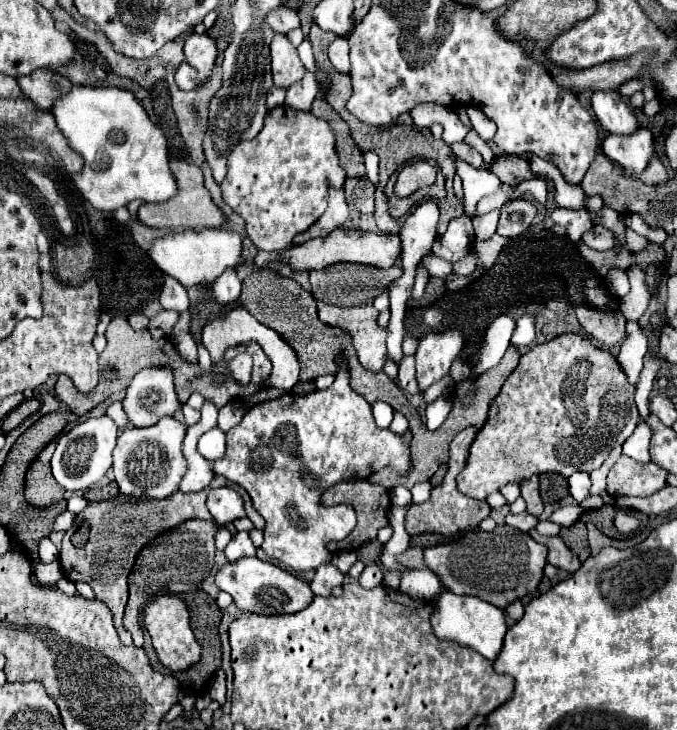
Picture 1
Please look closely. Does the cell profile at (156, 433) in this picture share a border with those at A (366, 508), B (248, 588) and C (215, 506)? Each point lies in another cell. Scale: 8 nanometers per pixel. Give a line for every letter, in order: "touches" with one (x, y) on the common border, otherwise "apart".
A: apart
B: apart
C: apart

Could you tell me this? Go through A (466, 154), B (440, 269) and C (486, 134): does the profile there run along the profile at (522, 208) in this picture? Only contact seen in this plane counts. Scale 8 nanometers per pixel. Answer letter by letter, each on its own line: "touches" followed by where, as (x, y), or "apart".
A: apart
B: apart
C: apart

